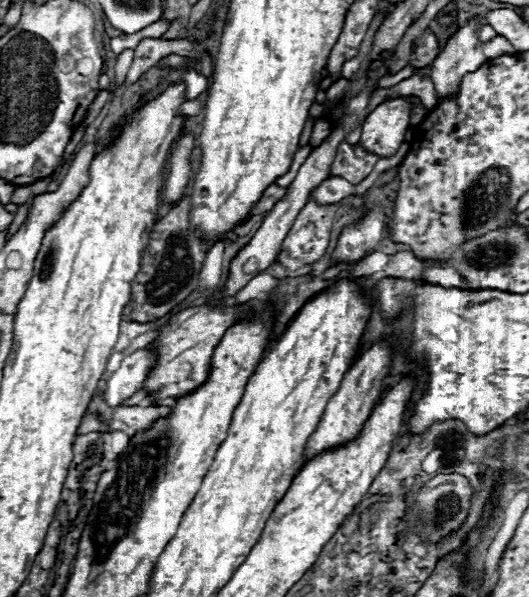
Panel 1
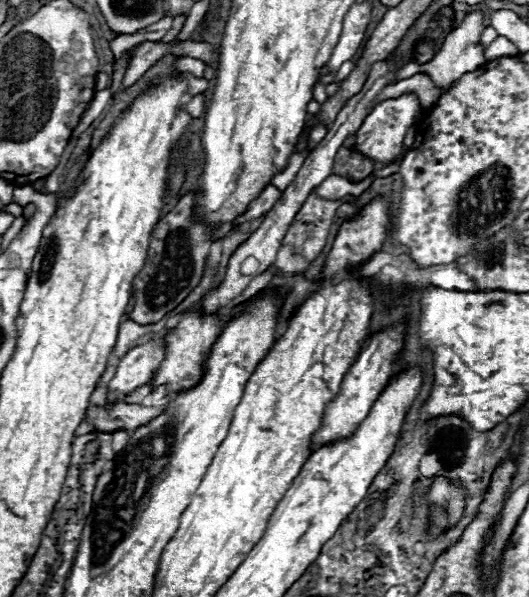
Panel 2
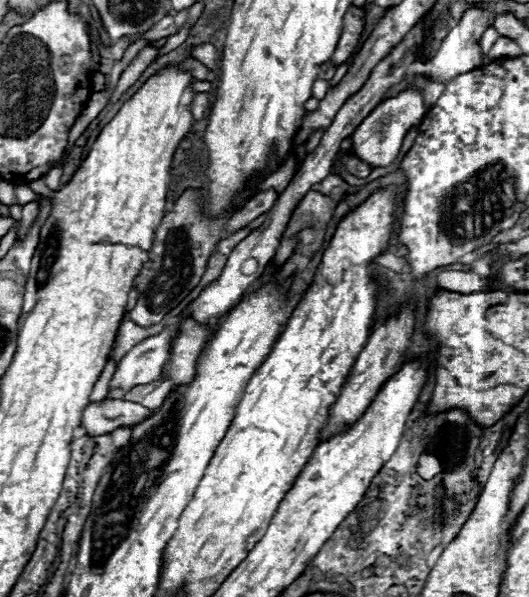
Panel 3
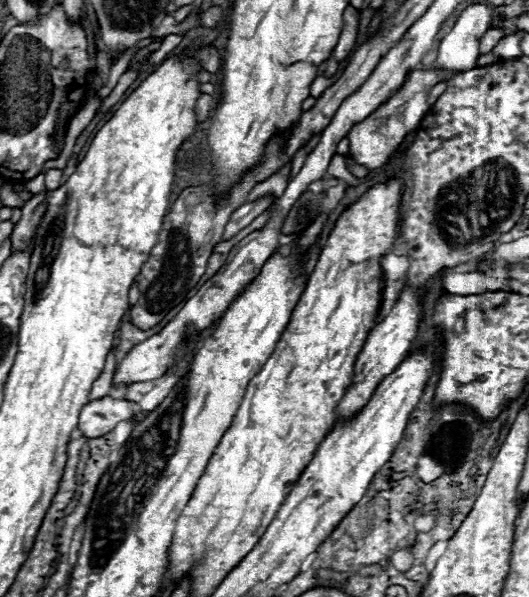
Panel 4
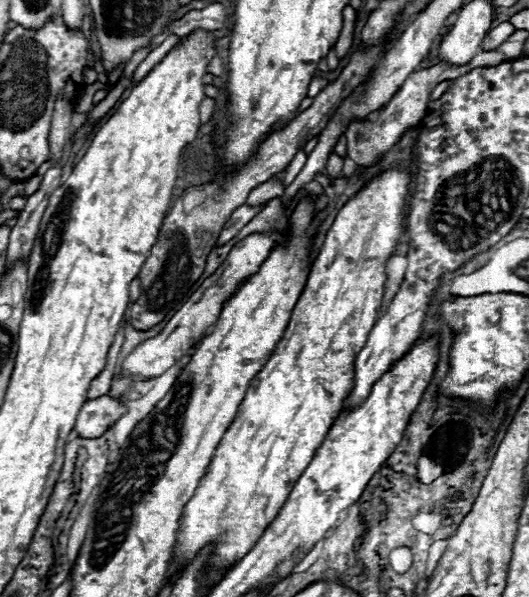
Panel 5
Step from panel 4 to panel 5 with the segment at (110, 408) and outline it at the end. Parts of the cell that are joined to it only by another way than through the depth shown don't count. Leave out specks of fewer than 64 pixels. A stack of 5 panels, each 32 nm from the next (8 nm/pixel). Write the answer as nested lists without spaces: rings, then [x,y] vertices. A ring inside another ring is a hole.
[[[110,396],[86,400],[78,418],[76,418],[74,430],[82,438],[98,438],[110,426],[114,426],[126,412],[128,412],[128,406],[110,398]]]

